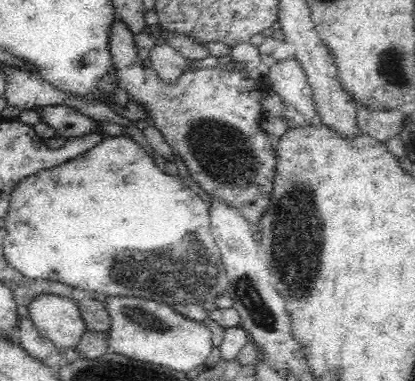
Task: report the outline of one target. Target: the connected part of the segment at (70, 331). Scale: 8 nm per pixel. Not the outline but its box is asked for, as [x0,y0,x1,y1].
[28,295,88,349]

